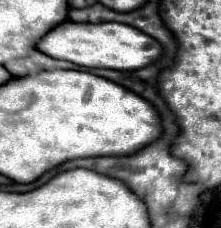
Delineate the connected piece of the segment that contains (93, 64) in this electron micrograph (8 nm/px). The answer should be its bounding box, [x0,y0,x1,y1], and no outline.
[37,20,161,70]

